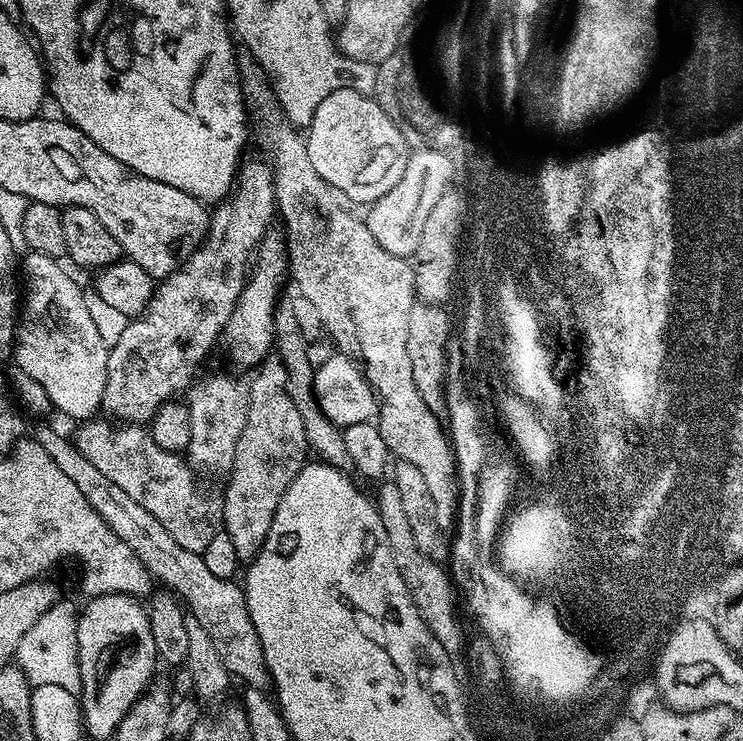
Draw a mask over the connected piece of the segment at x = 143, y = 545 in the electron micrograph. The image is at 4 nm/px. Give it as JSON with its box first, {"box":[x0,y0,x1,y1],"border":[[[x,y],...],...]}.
{"box":[34,426,270,689],"border":[[[40,426],[34,432],[34,439],[42,446],[42,450],[46,450],[46,454],[50,454],[50,458],[54,458],[58,470],[62,470],[62,474],[66,474],[66,478],[70,478],[70,482],[74,482],[78,490],[82,490],[82,498],[86,498],[86,502],[90,502],[90,506],[98,510],[110,530],[114,530],[114,534],[118,534],[118,538],[126,542],[126,546],[130,546],[134,554],[138,554],[138,562],[142,562],[153,581],[160,583],[161,580],[165,589],[171,590],[183,601],[187,611],[214,642],[226,671],[236,678],[238,676],[247,687],[265,689],[270,682],[268,667],[265,665],[257,631],[250,621],[243,587],[235,579],[222,579],[207,570],[201,553],[178,546],[178,542],[170,538],[166,528],[148,510],[138,506],[138,502],[134,502],[134,498],[130,498],[126,490],[114,486],[114,482],[110,482],[106,474],[102,474],[92,462],[82,458],[80,451],[68,438],[58,437],[46,426]]]}

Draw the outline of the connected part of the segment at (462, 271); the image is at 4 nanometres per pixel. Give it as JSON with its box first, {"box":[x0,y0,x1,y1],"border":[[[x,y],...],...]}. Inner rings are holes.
{"box":[236,52,482,533],"border":[[[236,52],[236,70],[240,77],[240,93],[244,95],[244,107],[254,140],[260,143],[261,150],[265,152],[263,155],[272,169],[278,216],[279,219],[284,219],[283,239],[286,241],[291,283],[292,280],[296,283],[296,288],[304,295],[305,302],[316,311],[321,326],[332,335],[333,342],[340,347],[337,349],[362,365],[364,379],[368,381],[376,397],[378,427],[389,453],[393,457],[400,456],[396,458],[414,466],[418,474],[422,474],[436,511],[436,524],[441,533],[451,533],[457,519],[456,460],[453,457],[453,447],[446,435],[445,425],[440,425],[437,413],[428,408],[422,394],[414,386],[410,360],[406,354],[406,336],[413,305],[408,297],[418,297],[425,303],[433,304],[443,304],[460,293],[467,297],[474,291],[470,280],[482,275],[476,264],[453,264],[453,257],[456,255],[453,240],[456,239],[460,204],[456,203],[455,196],[443,195],[442,198],[438,198],[438,202],[434,202],[430,215],[426,218],[426,226],[422,226],[422,238],[418,238],[418,246],[414,253],[414,273],[407,259],[401,264],[396,264],[396,256],[382,250],[382,246],[374,242],[374,236],[370,234],[367,223],[361,217],[359,220],[358,217],[351,216],[343,208],[345,205],[334,195],[334,189],[320,177],[318,170],[314,170],[314,162],[310,162],[305,137],[301,133],[299,136],[296,133],[299,132],[297,125],[286,118],[268,73],[251,52]]]}

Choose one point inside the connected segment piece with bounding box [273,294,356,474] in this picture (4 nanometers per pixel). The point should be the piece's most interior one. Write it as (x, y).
(290, 346)

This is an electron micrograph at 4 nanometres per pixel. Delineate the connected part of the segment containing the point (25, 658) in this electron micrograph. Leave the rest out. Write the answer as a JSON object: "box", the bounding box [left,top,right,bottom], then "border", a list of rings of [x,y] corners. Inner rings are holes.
{"box":[14,602,80,693],"border":[[[57,602],[54,606],[50,606],[50,610],[46,610],[46,614],[42,614],[42,618],[38,618],[38,622],[34,622],[34,626],[30,626],[30,630],[26,630],[26,634],[22,634],[14,660],[18,667],[24,671],[29,685],[45,686],[46,683],[49,683],[62,686],[63,689],[73,693],[79,689],[80,663],[78,662],[78,638],[76,637],[77,619],[77,605]]]}

